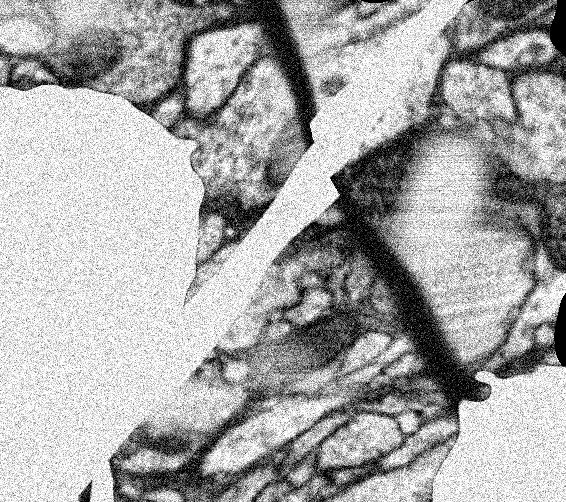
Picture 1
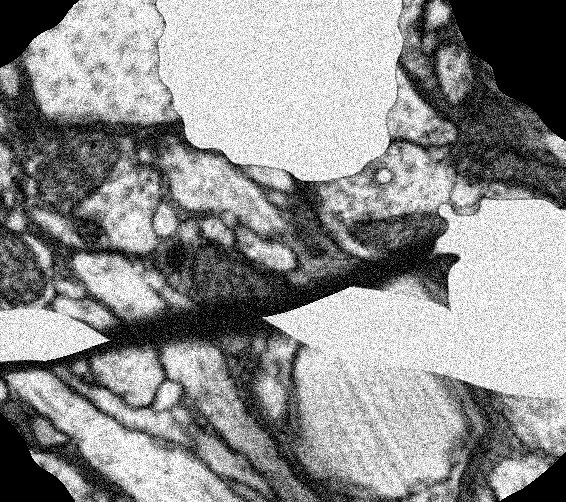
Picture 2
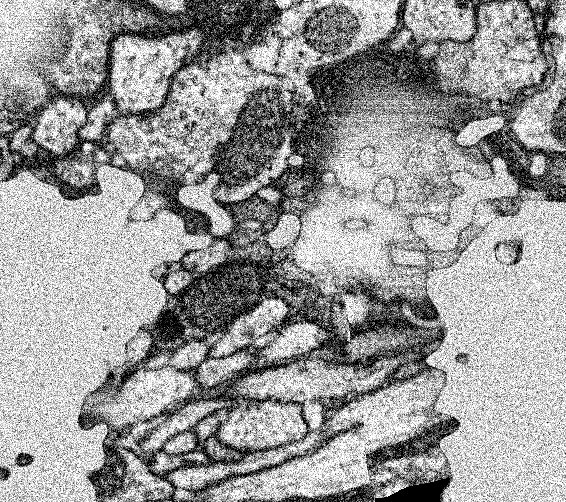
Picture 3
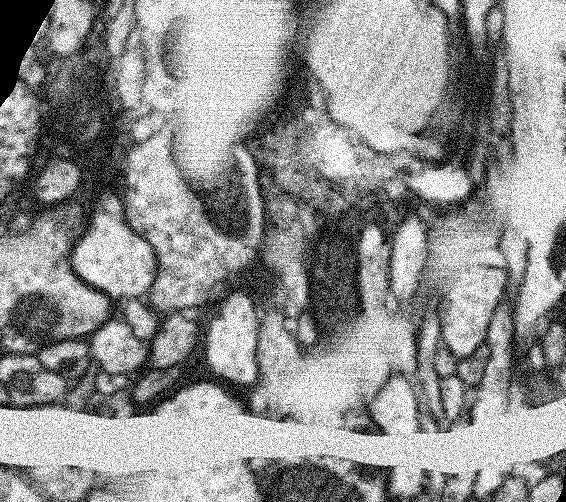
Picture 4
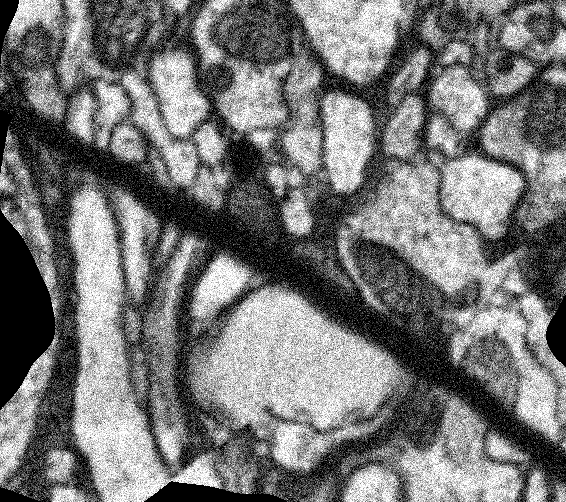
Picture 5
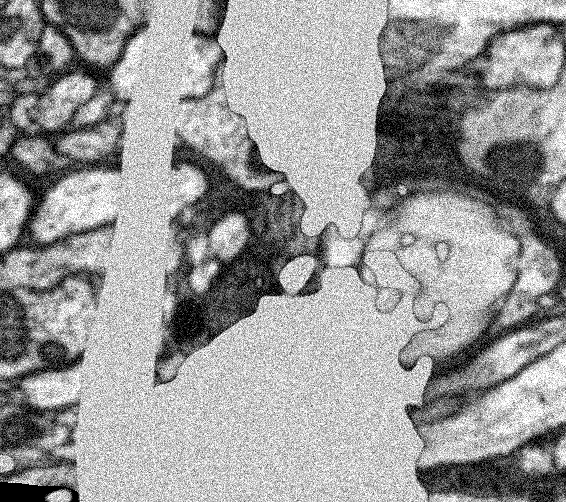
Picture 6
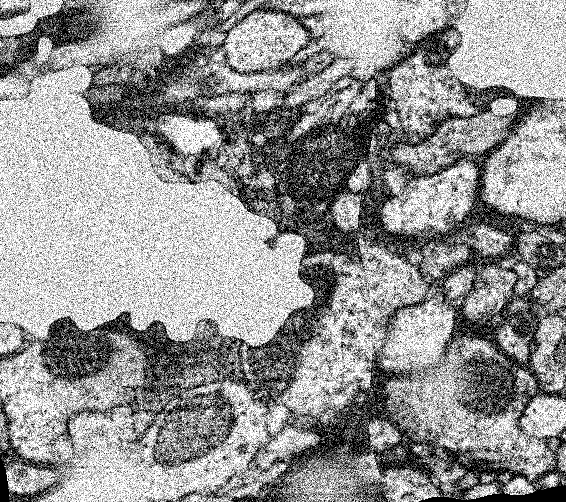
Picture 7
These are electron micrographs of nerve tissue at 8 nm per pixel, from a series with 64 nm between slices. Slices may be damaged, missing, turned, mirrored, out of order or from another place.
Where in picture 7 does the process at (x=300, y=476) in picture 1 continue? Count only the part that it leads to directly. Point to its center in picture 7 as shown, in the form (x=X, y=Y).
(x=315, y=63)

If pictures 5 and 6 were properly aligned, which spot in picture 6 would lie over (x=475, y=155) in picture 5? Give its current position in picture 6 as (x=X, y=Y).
(x=120, y=69)

